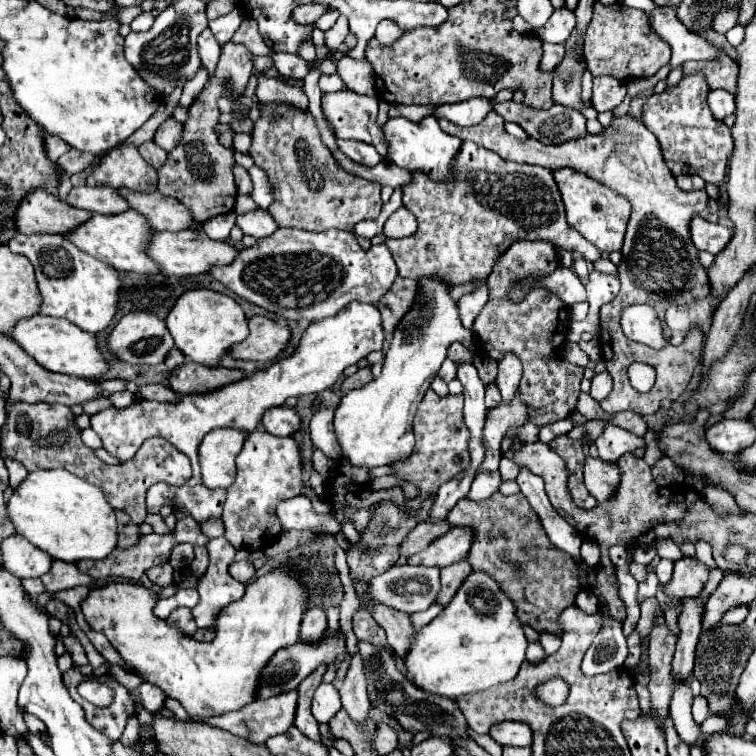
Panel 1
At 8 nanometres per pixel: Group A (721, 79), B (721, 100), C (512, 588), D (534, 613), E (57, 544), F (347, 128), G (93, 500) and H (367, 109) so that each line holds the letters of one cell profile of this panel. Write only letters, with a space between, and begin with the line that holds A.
A
B
C D
E G
F H

